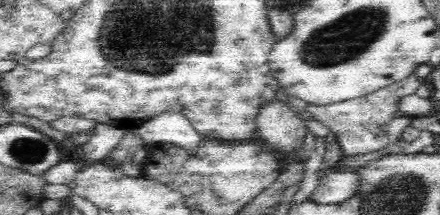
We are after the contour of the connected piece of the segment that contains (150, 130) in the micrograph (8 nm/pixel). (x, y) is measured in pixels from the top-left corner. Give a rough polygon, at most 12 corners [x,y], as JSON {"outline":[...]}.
{"outline":[[176,112],[161,113],[131,131],[149,145],[195,152],[201,136]]}

